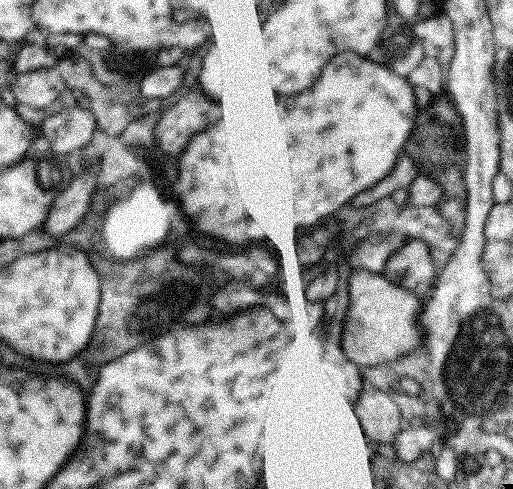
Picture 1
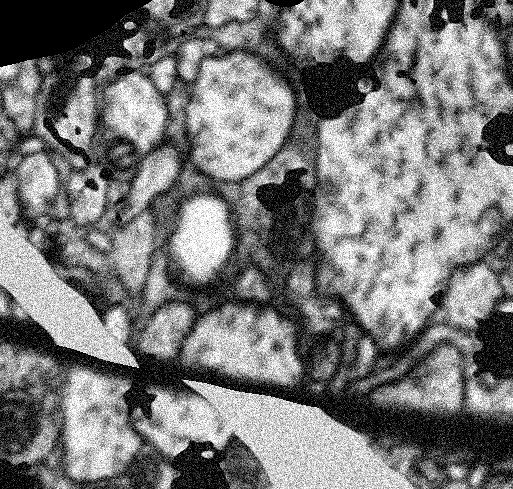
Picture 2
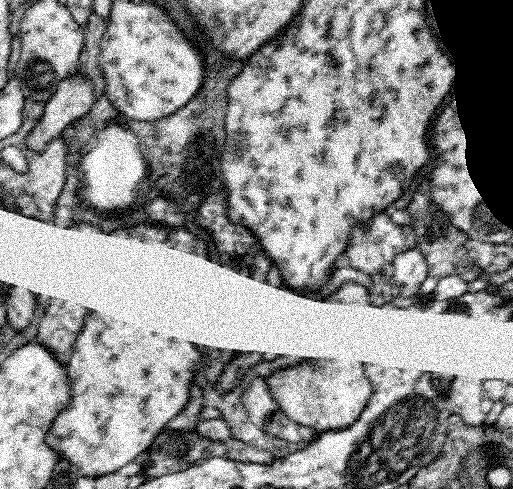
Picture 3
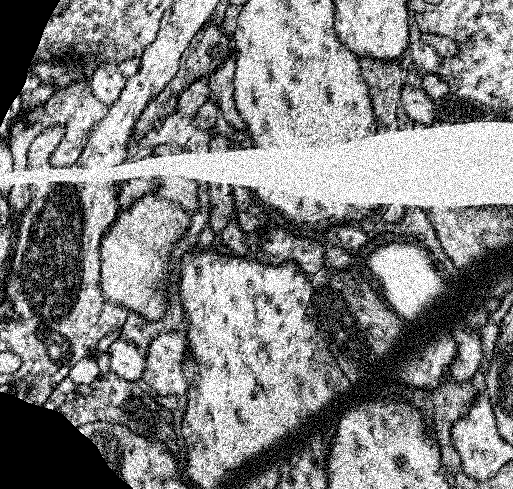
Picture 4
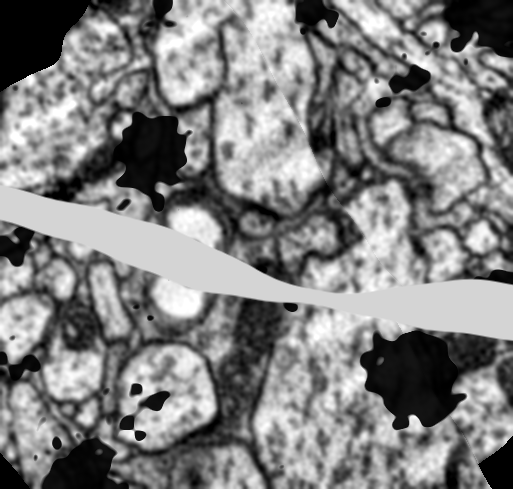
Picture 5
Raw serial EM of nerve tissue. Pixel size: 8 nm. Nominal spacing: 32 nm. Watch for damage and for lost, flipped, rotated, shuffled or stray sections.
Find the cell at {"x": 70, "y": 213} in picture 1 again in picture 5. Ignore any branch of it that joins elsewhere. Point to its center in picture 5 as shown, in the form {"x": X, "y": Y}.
{"x": 117, "y": 324}

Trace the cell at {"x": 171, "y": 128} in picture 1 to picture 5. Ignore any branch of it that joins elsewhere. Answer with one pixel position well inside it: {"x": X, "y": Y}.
{"x": 192, "y": 156}

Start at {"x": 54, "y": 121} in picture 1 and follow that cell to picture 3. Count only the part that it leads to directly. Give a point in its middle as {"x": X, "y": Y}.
{"x": 2, "y": 113}

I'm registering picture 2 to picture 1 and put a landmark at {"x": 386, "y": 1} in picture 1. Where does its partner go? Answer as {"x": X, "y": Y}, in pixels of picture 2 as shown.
{"x": 99, "y": 479}

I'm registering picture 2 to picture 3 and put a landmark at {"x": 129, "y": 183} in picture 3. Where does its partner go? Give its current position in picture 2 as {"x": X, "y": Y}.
{"x": 219, "y": 257}

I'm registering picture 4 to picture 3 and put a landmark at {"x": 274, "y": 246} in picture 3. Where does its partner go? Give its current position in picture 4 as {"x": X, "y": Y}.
{"x": 241, "y": 274}

